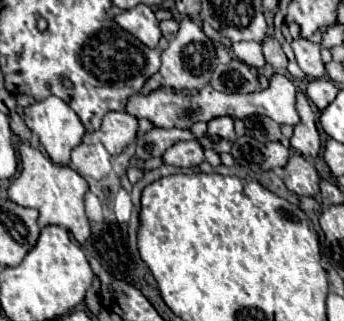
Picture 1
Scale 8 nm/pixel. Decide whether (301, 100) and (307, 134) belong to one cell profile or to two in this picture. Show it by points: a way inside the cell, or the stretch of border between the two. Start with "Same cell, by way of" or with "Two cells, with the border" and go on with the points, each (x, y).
Same cell, by way of (308, 133)

